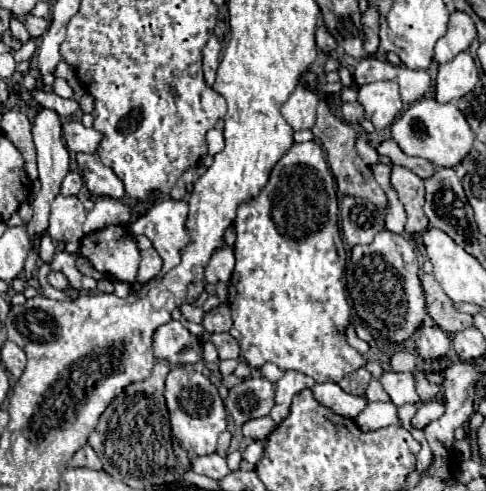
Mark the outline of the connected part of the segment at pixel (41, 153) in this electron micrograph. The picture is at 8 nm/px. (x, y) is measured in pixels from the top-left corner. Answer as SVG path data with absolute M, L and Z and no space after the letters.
M42 108L38 114L36 114L36 120L34 120L34 126L32 126L32 136L34 136L34 144L36 144L36 152L38 152L38 172L40 172L40 192L36 194L36 200L32 204L34 208L34 216L32 220L26 224L28 232L30 232L30 238L32 238L32 244L34 244L34 236L38 232L46 232L48 228L48 214L50 214L50 202L60 194L60 186L62 186L62 180L64 176L68 174L68 150L62 142L62 124L60 124L60 118L54 110L46 110Z

